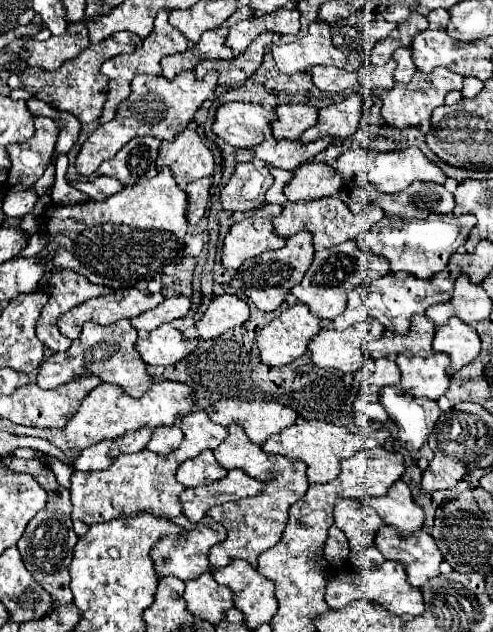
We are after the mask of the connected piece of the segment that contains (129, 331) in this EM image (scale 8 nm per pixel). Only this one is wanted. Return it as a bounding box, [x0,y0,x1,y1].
[38,321,150,395]

